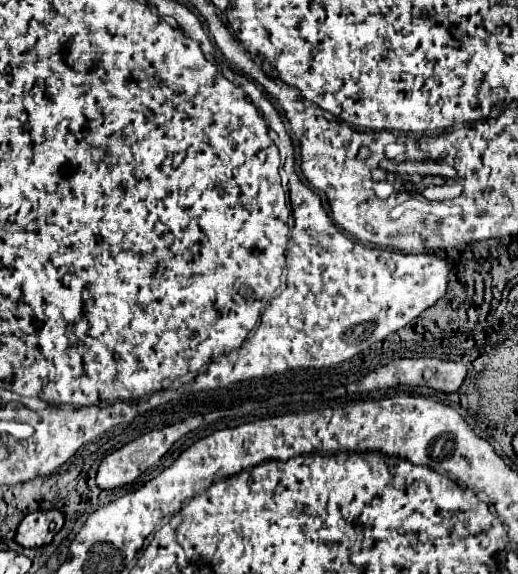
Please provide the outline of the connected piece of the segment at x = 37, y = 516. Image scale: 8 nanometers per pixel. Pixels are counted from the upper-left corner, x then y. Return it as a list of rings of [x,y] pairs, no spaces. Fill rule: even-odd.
[[[56,509],[52,511],[34,511],[22,519],[16,529],[16,543],[24,549],[36,549],[48,545],[56,529],[60,531],[64,525],[64,515]]]

